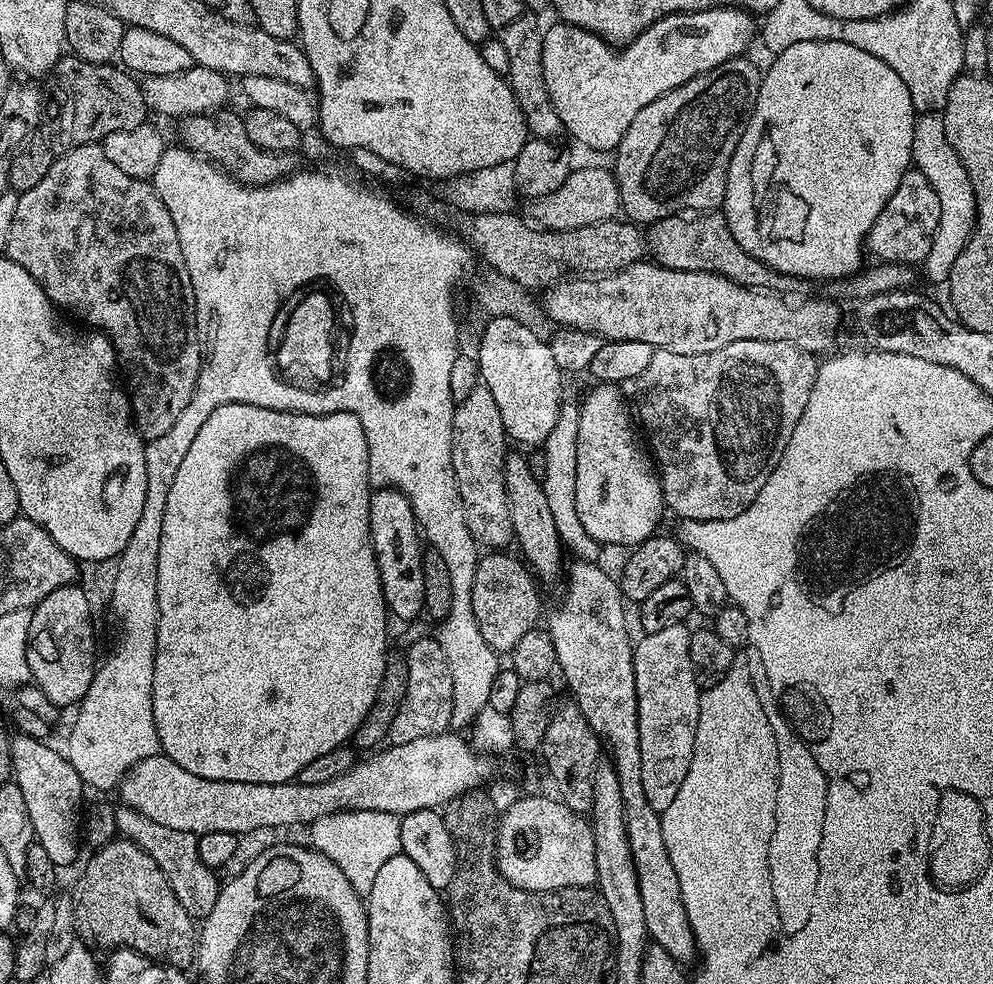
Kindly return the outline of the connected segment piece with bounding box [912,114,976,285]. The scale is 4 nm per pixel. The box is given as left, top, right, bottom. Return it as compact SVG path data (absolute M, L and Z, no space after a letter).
M917 115L912 143L912 164L915 171L926 174L926 182L930 182L930 186L934 186L938 194L940 203L938 230L930 246L930 254L926 254L924 259L922 271L934 283L943 285L954 262L958 262L958 254L962 254L966 242L972 237L973 228L976 227L976 199L970 186L970 178L944 134L944 121L939 115Z

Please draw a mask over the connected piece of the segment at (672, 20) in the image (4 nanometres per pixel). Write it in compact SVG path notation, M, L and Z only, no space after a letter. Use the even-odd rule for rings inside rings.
M711 8L705 12L678 12L675 16L663 16L658 22L654 22L646 30L642 30L642 34L638 34L631 44L623 45L622 50L617 50L607 40L603 40L601 36L595 36L593 32L587 32L581 28L576 28L572 24L556 22L552 29L544 32L544 41L542 42L542 70L544 71L544 81L546 82L546 90L550 94L550 98L554 102L554 110L558 110L558 118L562 118L564 123L564 132L572 135L580 144L585 144L588 148L597 148L598 151L604 152L615 149L620 139L626 134L626 130L630 126L630 122L634 122L638 110L642 110L642 106L650 106L650 102L654 102L654 98L662 98L662 94L666 94L670 90L674 90L678 86L682 86L686 82L690 82L690 78L694 78L698 74L708 72L712 68L722 66L722 62L727 60L735 60L743 57L744 52L752 44L752 39L757 39L758 24L754 21L753 13L745 12L743 8Z

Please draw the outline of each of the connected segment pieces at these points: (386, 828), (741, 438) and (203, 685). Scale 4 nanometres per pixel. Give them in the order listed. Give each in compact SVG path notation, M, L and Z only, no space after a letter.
M374 810L342 811L326 814L318 818L310 826L312 832L311 847L322 853L342 874L346 874L346 882L362 898L367 897L370 886L374 886L374 877L389 858L401 855L400 843L402 830L400 817Z
M784 340L730 342L730 346L722 346L722 350L714 350L710 354L670 354L659 350L653 351L650 366L646 366L646 370L642 370L642 374L634 382L634 412L638 417L639 427L641 424L648 435L647 447L650 452L652 447L651 455L659 472L660 488L664 491L664 503L669 513L677 512L681 516L679 519L684 522L726 522L735 516L743 516L744 511L751 508L755 500L760 499L762 486L768 484L768 479L774 475L778 462L784 459L786 446L792 442L794 430L799 428L802 414L808 410L810 390L816 388L816 360L817 357L813 353L795 348L793 344L787 344Z
M227 404L218 406L194 442L190 442L190 450L186 450L186 458L182 458L182 466L178 466L178 475L174 478L174 486L170 486L170 494L166 494L166 514L162 518L162 542L158 546L158 634L156 635L156 653L154 654L154 686L152 687L152 705L154 706L154 726L158 730L160 752L170 757L182 770L190 770L190 774L198 774L198 778L210 778L222 782L258 782L259 784L286 784L297 779L299 772L304 772L315 760L331 754L351 741L352 735L358 730L362 718L370 714L370 706L374 706L374 698L378 698L378 690L382 686L384 671L388 665L388 620L390 613L384 601L384 591L380 581L380 571L376 565L376 551L372 548L370 534L370 498L372 492L368 483L368 439L362 430L362 422L349 412L335 412L325 416L302 414L301 412L279 412L253 404Z

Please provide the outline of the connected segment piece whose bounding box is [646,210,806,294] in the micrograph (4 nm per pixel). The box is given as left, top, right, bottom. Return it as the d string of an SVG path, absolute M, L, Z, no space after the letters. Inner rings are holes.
M720 210L671 216L647 225L646 248L650 256L652 252L651 259L655 263L670 270L713 272L725 276L738 286L759 288L773 294L789 294L788 292L800 292L806 288L805 281L767 268L765 264L758 262L758 258L746 254L746 250L742 250L742 246L734 242L734 234L730 234L730 226Z

